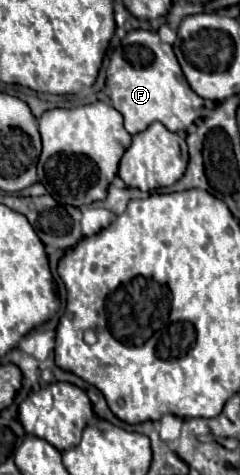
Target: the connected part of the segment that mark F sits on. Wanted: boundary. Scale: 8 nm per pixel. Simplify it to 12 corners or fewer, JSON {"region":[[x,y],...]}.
{"region":[[130,31],[106,95],[130,135],[194,123],[204,99],[172,45]]}

